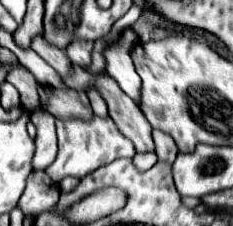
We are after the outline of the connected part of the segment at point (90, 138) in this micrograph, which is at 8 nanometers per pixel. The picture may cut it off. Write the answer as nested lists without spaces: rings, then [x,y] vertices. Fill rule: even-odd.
[[[94,115],[92,121],[56,119],[56,133],[58,133],[58,155],[54,163],[46,167],[46,173],[54,183],[60,183],[64,177],[82,179],[84,175],[90,175],[102,165],[108,165],[120,158],[132,158],[136,154],[133,143],[120,133],[120,129],[110,117]]]

